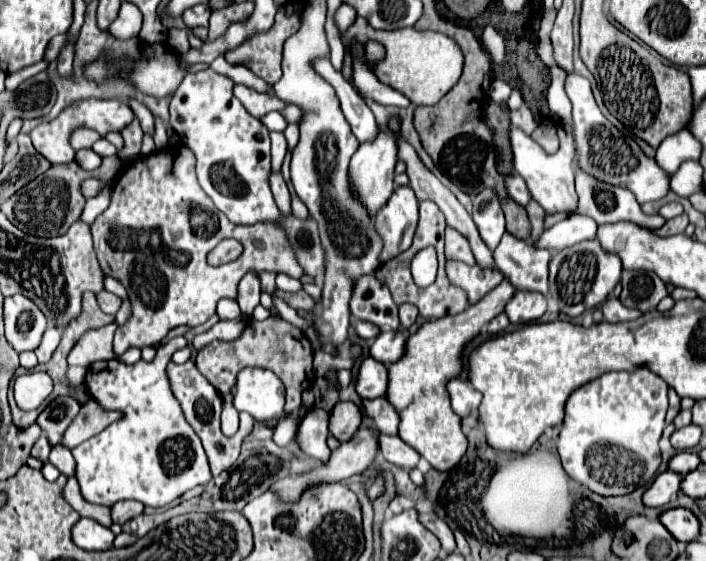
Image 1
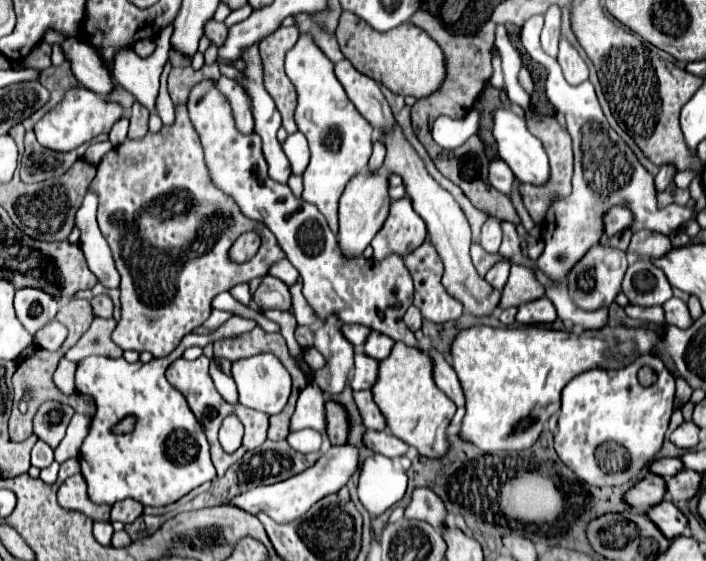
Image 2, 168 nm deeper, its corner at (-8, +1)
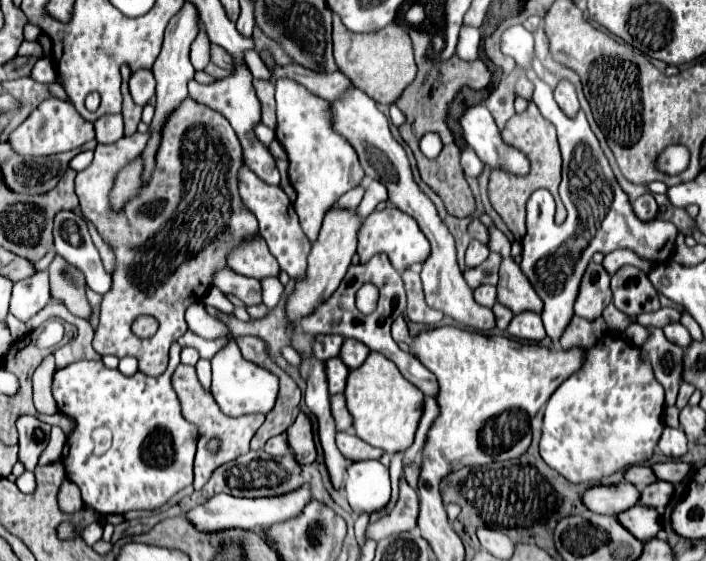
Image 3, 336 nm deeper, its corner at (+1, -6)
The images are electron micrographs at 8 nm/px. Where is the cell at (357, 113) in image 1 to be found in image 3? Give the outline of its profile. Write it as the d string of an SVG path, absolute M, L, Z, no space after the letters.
M363 185L355 187L353 191L345 193L345 195L343 195L339 201L335 201L333 209L355 209L355 207L361 203L361 199L363 199L363 193L365 193L365 187L363 187Z

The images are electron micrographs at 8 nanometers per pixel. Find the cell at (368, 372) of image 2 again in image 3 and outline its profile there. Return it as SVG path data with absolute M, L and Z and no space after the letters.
M339 357L325 361L325 373L329 377L329 393L343 393L345 379L349 375L349 369L343 365L343 361Z

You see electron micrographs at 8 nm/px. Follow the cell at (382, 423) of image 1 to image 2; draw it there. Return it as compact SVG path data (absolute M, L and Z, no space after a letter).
M370 390L354 392L354 400L358 404L358 410L362 414L364 426L372 430L386 430L386 418L382 418L382 412L378 412L378 406L370 394Z

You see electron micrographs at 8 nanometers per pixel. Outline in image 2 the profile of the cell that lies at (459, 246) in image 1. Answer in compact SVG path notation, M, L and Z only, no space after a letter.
M472 244L470 256L472 256L472 262L480 276L484 276L490 270L490 266L494 266L500 260L500 254L488 254L486 250L482 250L480 244Z

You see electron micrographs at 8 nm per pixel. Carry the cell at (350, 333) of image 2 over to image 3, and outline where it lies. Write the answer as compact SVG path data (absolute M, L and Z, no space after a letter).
M321 335L313 341L313 357L319 361L327 361L329 357L337 357L343 339L339 335Z

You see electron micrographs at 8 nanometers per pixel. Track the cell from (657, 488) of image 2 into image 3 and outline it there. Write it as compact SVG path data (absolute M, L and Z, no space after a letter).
M621 481L613 485L593 485L581 495L581 499L585 501L585 507L593 513L617 515L637 505L639 491L631 483Z

